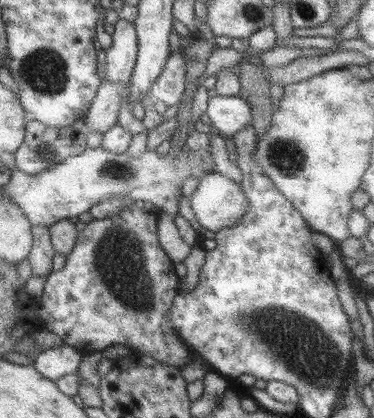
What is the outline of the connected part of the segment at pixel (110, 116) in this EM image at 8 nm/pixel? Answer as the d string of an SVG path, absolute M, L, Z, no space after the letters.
M104 81L96 89L95 97L82 119L83 132L105 133L118 120L121 87Z

